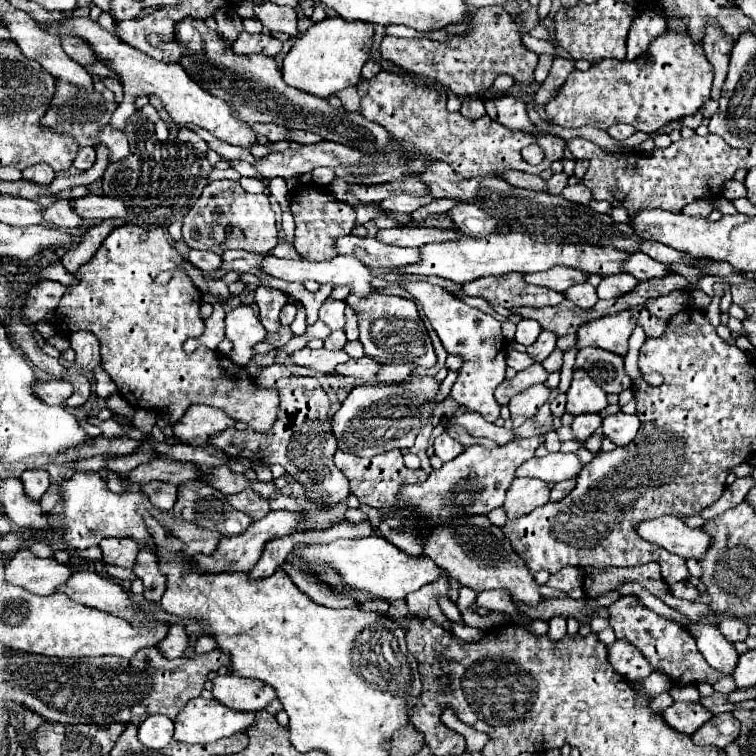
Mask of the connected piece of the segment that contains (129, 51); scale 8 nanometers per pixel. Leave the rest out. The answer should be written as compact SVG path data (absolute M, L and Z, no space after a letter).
M68 17L62 25L58 25L58 31L68 33L68 35L80 35L82 39L86 39L92 45L98 59L108 59L112 63L114 71L120 75L122 85L124 85L124 101L118 105L118 109L114 111L114 115L110 119L112 127L124 129L124 123L134 115L134 99L136 97L156 95L162 99L168 115L176 123L202 127L202 129L210 131L214 137L218 137L230 145L236 145L236 147L250 149L250 147L258 145L258 133L252 129L250 123L238 119L234 105L230 101L214 97L212 93L208 93L200 85L196 85L196 81L192 81L192 77L184 71L182 65L156 61L156 59L144 55L142 51L132 49L130 45L124 45L124 41L120 41L114 33L104 31L96 21L92 21L88 17L82 17L82 19Z

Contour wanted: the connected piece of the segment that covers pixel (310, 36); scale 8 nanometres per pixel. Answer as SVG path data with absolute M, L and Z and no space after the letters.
M340 15L326 17L324 21L310 27L304 35L300 35L288 51L288 55L284 57L284 81L290 87L296 87L322 99L336 95L344 87L358 85L360 71L368 61L368 53L372 47L372 35L374 27L370 23L346 21Z

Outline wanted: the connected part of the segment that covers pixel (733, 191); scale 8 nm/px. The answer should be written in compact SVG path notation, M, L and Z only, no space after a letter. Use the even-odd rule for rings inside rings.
M732 179L732 181L728 181L728 185L724 185L722 197L730 199L730 201L734 201L738 197L746 197L746 185L740 183L740 181L736 181L736 179Z

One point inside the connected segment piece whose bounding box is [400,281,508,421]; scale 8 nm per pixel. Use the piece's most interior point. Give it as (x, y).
(463, 330)

